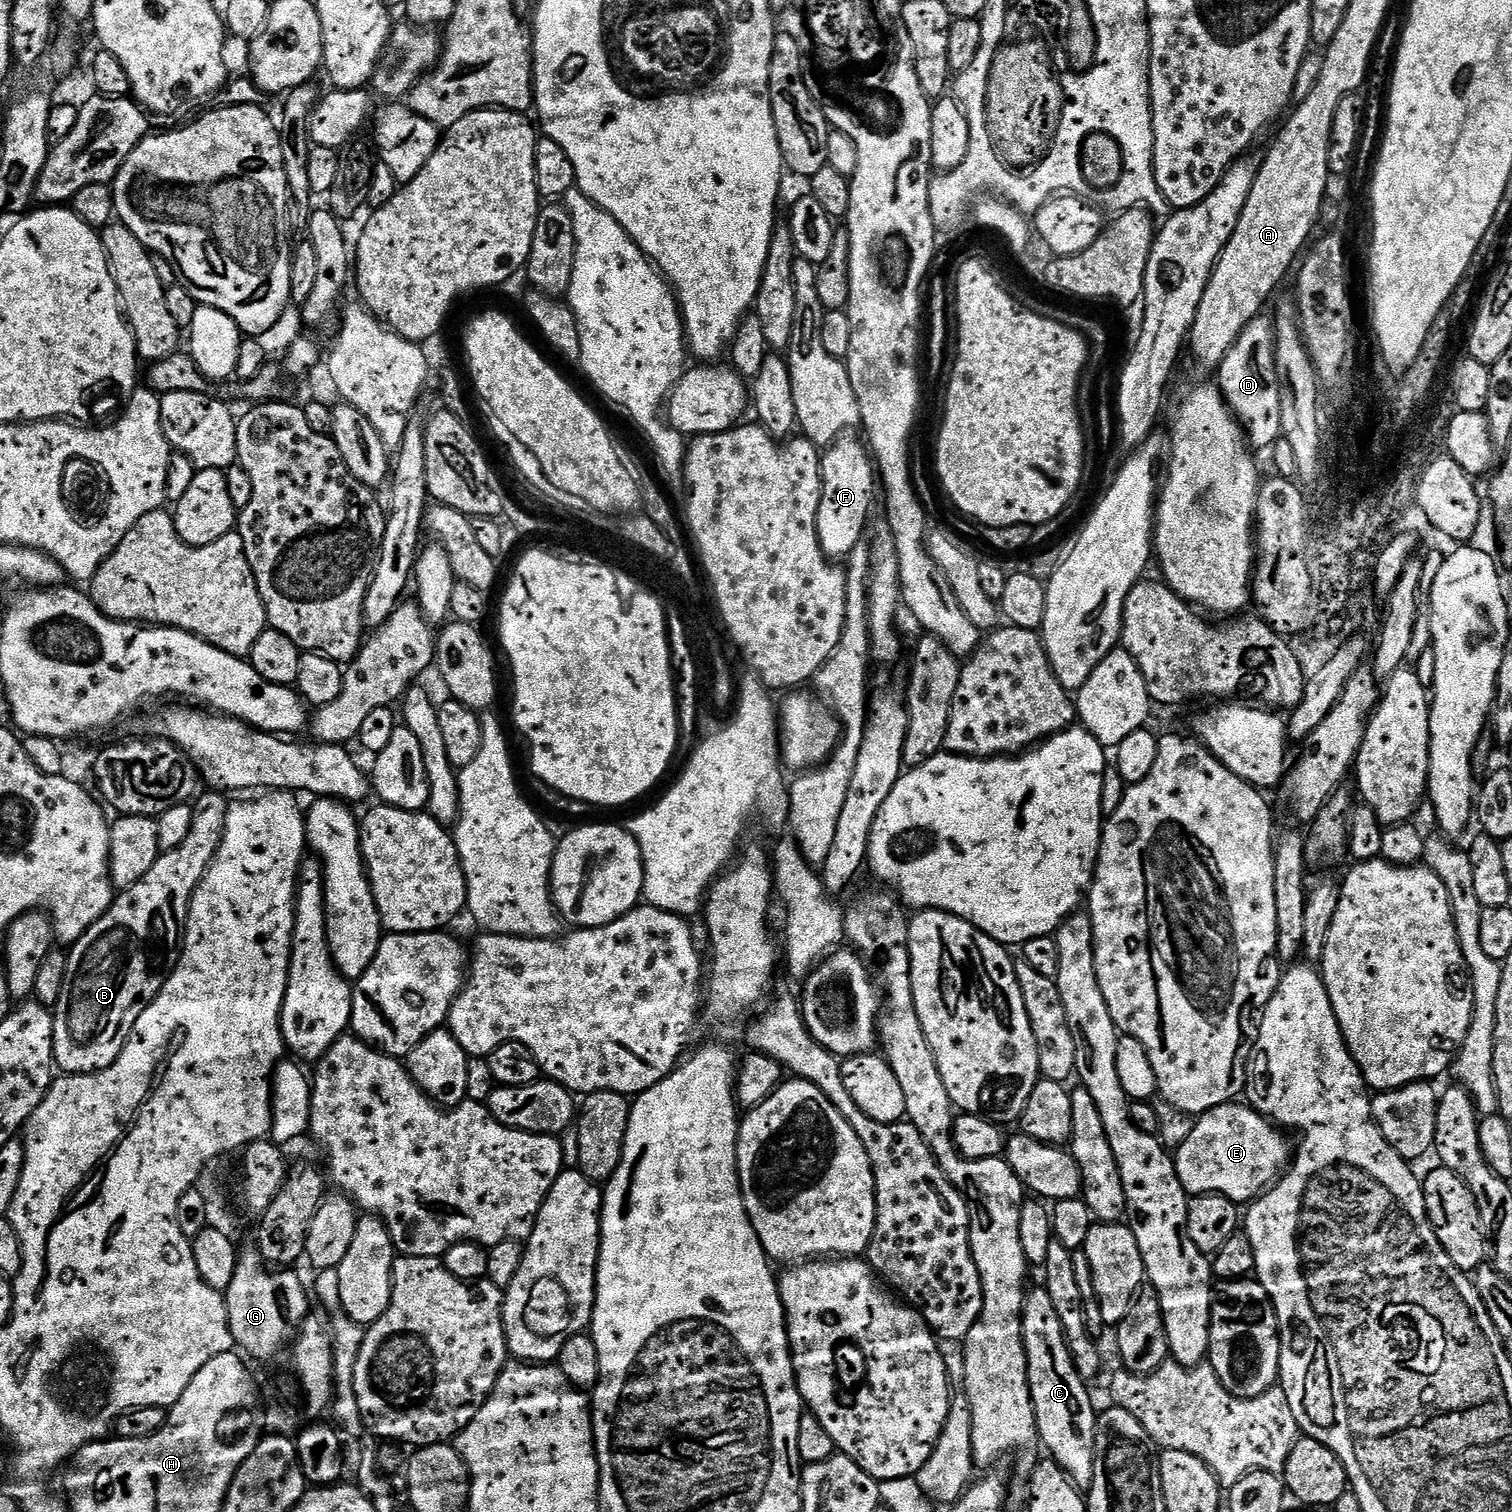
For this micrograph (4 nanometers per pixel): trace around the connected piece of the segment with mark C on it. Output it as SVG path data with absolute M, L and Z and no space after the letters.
M1043 1286L1025 1291L1022 1330L1039 1443L1044 1443L1048 1447L1047 1455L1062 1466L1081 1489L1087 1490L1092 1487L1094 1474L1097 1413L1084 1413L1088 1408L1089 1385L1074 1366L1062 1322L1058 1322L1058 1310L1054 1310L1054 1302L1050 1302L1050 1294Z

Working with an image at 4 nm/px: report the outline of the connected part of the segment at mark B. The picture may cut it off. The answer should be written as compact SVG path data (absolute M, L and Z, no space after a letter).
M208 790L205 793L204 797L201 795L195 801L190 834L186 834L182 846L169 852L161 851L149 872L143 878L138 878L134 886L123 889L113 899L106 914L102 914L102 918L98 918L98 922L94 922L94 926L90 926L90 930L86 930L86 934L71 945L67 953L66 982L62 982L62 994L54 1009L54 1064L61 1073L81 1076L101 1072L111 1066L118 1054L122 1054L130 1038L130 1030L134 1030L134 1022L142 1018L142 1010L154 1002L168 981L168 975L176 969L192 893L216 857L224 833L224 813L229 805L219 791Z

